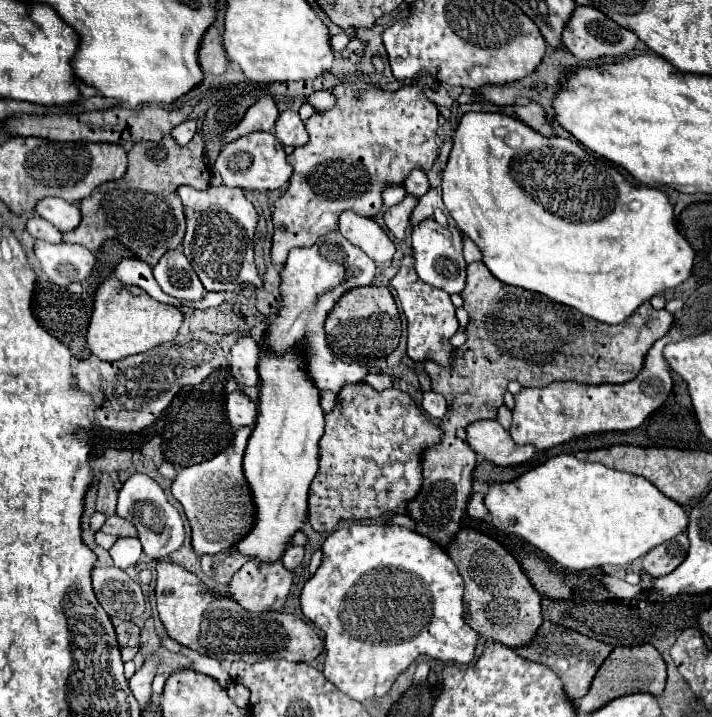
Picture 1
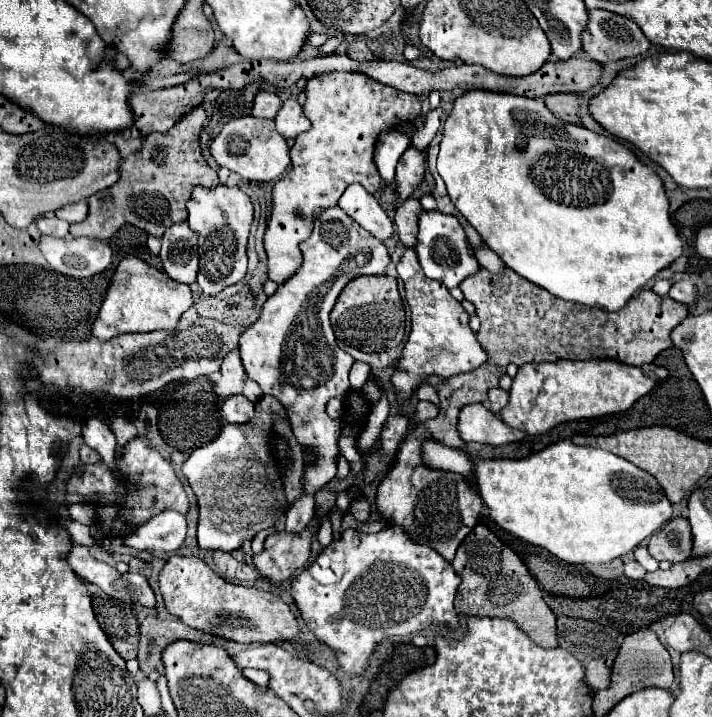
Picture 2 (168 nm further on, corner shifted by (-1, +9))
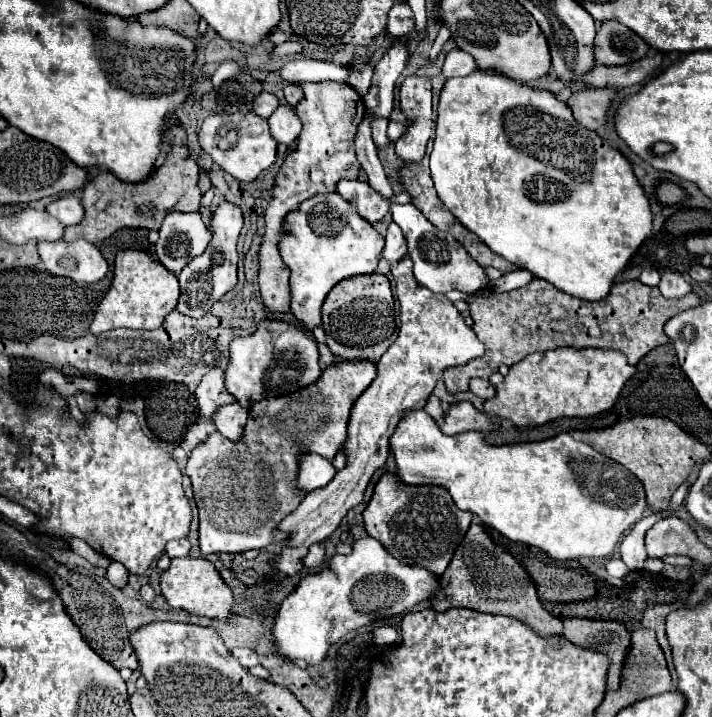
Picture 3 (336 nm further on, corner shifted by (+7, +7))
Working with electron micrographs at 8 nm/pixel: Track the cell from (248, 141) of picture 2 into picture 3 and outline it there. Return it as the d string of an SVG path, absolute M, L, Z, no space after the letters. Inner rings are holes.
M234 113L234 115L210 115L204 119L198 133L200 147L238 181L254 181L262 171L276 163L276 139L268 131L266 119L256 113Z

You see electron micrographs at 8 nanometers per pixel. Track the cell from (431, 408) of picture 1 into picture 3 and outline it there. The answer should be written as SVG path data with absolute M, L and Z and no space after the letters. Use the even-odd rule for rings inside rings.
M422 409L408 413L390 437L390 447L398 465L398 479L406 485L440 485L446 487L462 511L472 511L480 521L510 541L526 543L546 551L556 561L566 559L608 559L624 533L644 517L648 507L646 491L638 477L626 467L600 455L586 443L572 439L568 433L560 433L546 441L502 445L492 447L484 443L482 433L460 433L444 435L438 423Z

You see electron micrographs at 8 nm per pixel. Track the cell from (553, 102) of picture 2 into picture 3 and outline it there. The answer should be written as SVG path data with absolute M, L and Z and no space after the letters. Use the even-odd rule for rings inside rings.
M582 89L572 93L568 99L568 107L576 121L580 121L588 129L596 129L606 121L606 109L614 99L612 89Z

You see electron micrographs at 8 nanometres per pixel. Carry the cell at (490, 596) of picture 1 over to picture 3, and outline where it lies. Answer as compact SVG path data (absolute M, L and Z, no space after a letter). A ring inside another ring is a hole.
M472 523L464 541L456 549L448 569L440 577L442 589L432 601L432 609L436 611L448 611L452 607L466 607L474 611L486 611L486 613L500 613L514 617L528 625L536 635L540 637L556 637L562 635L562 621L554 615L550 615L538 601L536 587L530 581L528 573L520 563L506 553L502 547L498 547L488 533L478 525ZM446 589L446 597L444 597ZM486 595L486 597L484 597Z

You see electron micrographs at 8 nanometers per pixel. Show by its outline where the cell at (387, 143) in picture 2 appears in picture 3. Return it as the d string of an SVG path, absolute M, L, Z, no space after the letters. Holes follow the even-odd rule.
M374 119L372 121L372 139L378 149L386 149L390 145L390 139L386 135L386 125L388 125L388 119Z

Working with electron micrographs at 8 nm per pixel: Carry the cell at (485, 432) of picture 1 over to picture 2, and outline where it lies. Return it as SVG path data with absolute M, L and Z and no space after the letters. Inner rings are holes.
M482 403L462 407L458 417L458 433L466 443L486 443L494 447L520 441L526 437L524 431L508 427L498 415L494 415Z

